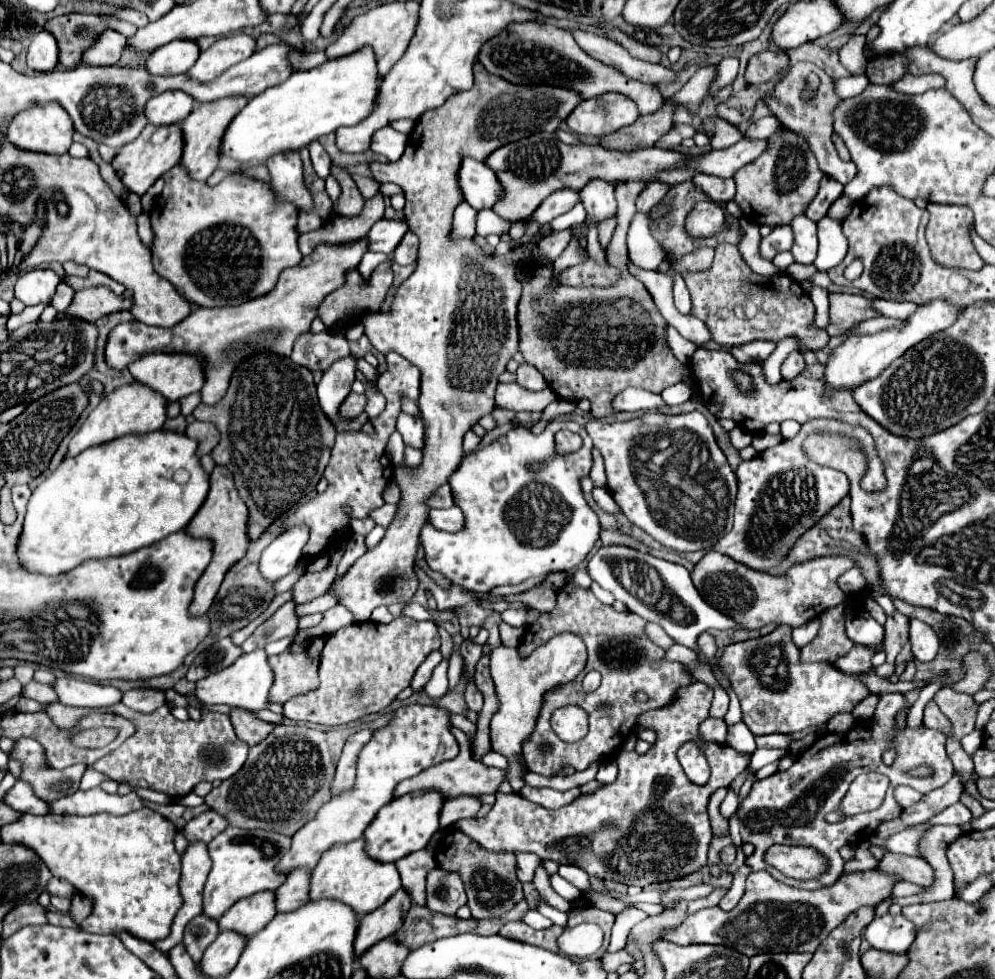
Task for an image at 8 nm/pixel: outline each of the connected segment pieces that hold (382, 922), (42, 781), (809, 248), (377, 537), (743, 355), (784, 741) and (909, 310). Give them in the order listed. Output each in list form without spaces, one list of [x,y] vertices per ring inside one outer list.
[[[397,890],[385,906],[379,910],[363,916],[357,926],[357,936],[353,942],[355,958],[359,958],[363,952],[367,952],[373,944],[381,942],[383,938],[389,938],[393,932],[399,930],[403,924],[403,916],[411,906],[411,898],[405,894],[405,890]]]
[[[33,738],[15,740],[9,758],[21,762],[21,780],[31,784],[35,796],[45,802],[77,792],[81,776],[87,770],[87,766],[83,764],[75,764],[63,770],[55,770],[47,766],[43,748]]]
[[[801,214],[801,216],[793,218],[791,226],[793,226],[793,232],[795,232],[795,244],[791,248],[795,262],[813,264],[815,262],[815,250],[817,250],[817,238],[815,238],[817,224]]]
[[[375,526],[367,536],[365,536],[365,546],[367,550],[371,550],[373,546],[377,546],[381,542],[381,538],[384,537],[386,528],[381,528],[381,526]]]
[[[749,342],[743,346],[731,348],[731,354],[743,364],[743,362],[763,362],[771,352],[775,350],[775,342]]]
[[[767,734],[756,736],[757,748],[789,748],[789,744],[793,742],[793,736],[789,734]]]
[[[873,300],[873,308],[879,310],[883,316],[891,316],[891,318],[909,318],[909,314],[915,314],[915,308],[919,308],[919,304],[915,304],[915,302]]]

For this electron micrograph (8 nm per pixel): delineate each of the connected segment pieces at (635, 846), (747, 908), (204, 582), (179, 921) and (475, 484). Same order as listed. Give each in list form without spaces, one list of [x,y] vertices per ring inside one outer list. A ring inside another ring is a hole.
[[[693,682],[691,686],[683,686],[683,690],[675,694],[669,706],[663,706],[659,710],[647,710],[647,714],[639,716],[633,734],[638,735],[640,730],[649,728],[657,734],[657,742],[645,754],[621,752],[617,756],[619,776],[611,786],[605,786],[595,794],[579,796],[571,804],[557,810],[549,810],[539,804],[533,804],[519,794],[497,792],[495,794],[497,802],[493,804],[491,812],[485,818],[469,818],[463,822],[455,822],[451,830],[463,832],[465,836],[469,836],[471,840],[475,840],[477,844],[481,844],[491,852],[519,852],[519,850],[533,852],[541,860],[553,860],[557,864],[573,864],[583,868],[589,876],[597,876],[601,880],[615,880],[625,886],[645,888],[649,884],[671,882],[689,876],[707,866],[707,848],[711,842],[711,826],[707,816],[709,796],[721,786],[730,786],[747,766],[747,756],[741,756],[726,744],[707,743],[701,744],[701,748],[707,753],[707,761],[711,768],[709,782],[705,786],[697,786],[689,782],[689,778],[685,776],[675,756],[677,748],[681,746],[681,742],[693,740],[697,736],[699,724],[709,716],[711,700],[713,700],[713,690],[703,682]]]
[[[867,870],[857,874],[843,874],[833,886],[821,888],[821,890],[801,890],[791,888],[781,882],[777,882],[767,872],[753,872],[747,878],[747,890],[741,898],[741,902],[729,910],[723,912],[719,906],[705,908],[695,914],[691,914],[683,924],[679,924],[673,930],[663,930],[661,938],[675,942],[675,944],[723,944],[739,950],[745,956],[755,956],[763,952],[813,952],[849,914],[863,906],[877,906],[881,900],[891,896],[891,888],[897,882],[895,876],[879,872],[879,870]]]
[[[215,466],[213,472],[211,472],[211,478],[209,478],[209,494],[203,502],[203,506],[197,510],[195,518],[191,518],[191,522],[187,524],[185,532],[193,538],[207,538],[213,542],[213,558],[207,566],[207,572],[199,578],[199,582],[195,584],[195,594],[193,594],[193,600],[191,600],[191,606],[189,606],[189,614],[193,618],[199,618],[203,616],[219,586],[221,586],[221,580],[225,576],[225,572],[239,560],[243,558],[245,550],[247,550],[247,506],[245,502],[239,498],[237,490],[235,490],[235,484],[233,484],[233,476],[229,474],[229,470],[225,466]]]
[[[205,844],[187,846],[187,854],[183,854],[183,874],[181,874],[181,898],[183,906],[177,912],[177,918],[171,926],[171,934],[163,940],[157,940],[155,946],[161,952],[169,952],[175,944],[183,940],[183,930],[197,914],[201,914],[201,896],[207,874],[211,870],[211,858],[207,854]]]
[[[553,420],[553,422],[549,422],[547,428],[545,428],[541,434],[537,434],[537,436],[531,434],[529,428],[517,426],[517,428],[509,430],[505,436],[501,436],[501,438],[493,440],[491,444],[481,446],[477,452],[465,456],[465,458],[461,460],[461,464],[457,466],[455,474],[451,474],[451,480],[449,480],[451,492],[453,492],[453,500],[455,500],[455,504],[463,510],[465,526],[463,526],[463,530],[459,530],[459,532],[455,532],[455,534],[447,534],[447,532],[423,532],[423,534],[421,534],[421,542],[423,542],[423,546],[425,546],[425,560],[427,560],[429,568],[435,570],[435,572],[441,572],[441,574],[443,574],[447,580],[451,580],[453,584],[457,584],[457,586],[461,586],[461,588],[467,588],[467,590],[473,590],[473,592],[489,592],[493,586],[501,586],[501,584],[521,584],[521,582],[525,582],[525,580],[529,580],[529,578],[539,578],[539,576],[545,576],[545,574],[549,574],[549,572],[579,568],[579,564],[587,558],[587,554],[591,552],[591,548],[593,548],[595,542],[599,540],[599,532],[601,532],[601,528],[599,528],[599,518],[597,518],[595,512],[587,506],[587,502],[585,502],[585,498],[583,498],[583,492],[581,492],[581,486],[579,486],[579,478],[581,478],[581,476],[587,476],[589,470],[591,470],[591,450],[593,450],[593,442],[591,442],[591,438],[589,438],[589,434],[585,432],[583,426],[579,426],[577,422],[557,422],[557,420]],[[563,428],[567,428],[567,430],[571,430],[571,432],[577,432],[577,434],[583,438],[583,446],[581,446],[577,452],[571,452],[571,454],[567,454],[567,456],[555,456],[555,440],[553,440],[553,436],[555,436],[555,432],[559,432],[559,430],[563,430]],[[533,460],[547,460],[547,462],[545,462],[545,468],[539,470],[539,472],[529,472],[529,470],[527,470],[527,464],[533,462]]]

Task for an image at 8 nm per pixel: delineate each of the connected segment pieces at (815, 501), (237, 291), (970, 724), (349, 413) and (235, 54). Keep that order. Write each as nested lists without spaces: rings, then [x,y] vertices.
[[[811,420],[801,426],[801,432],[793,440],[783,440],[775,448],[757,454],[749,462],[737,466],[739,494],[735,500],[735,526],[733,530],[715,542],[711,550],[731,556],[735,562],[741,562],[759,572],[771,572],[787,558],[787,550],[849,494],[849,480],[841,470],[821,466],[807,458],[803,450],[805,438],[815,430],[839,432],[849,438],[861,436],[861,428],[853,428],[839,420]]]
[[[181,166],[171,168],[165,176],[165,188],[155,202],[149,218],[153,228],[153,266],[155,272],[167,278],[175,290],[197,306],[235,306],[245,298],[263,296],[277,284],[281,270],[301,262],[297,240],[297,208],[291,204],[275,204],[273,192],[265,182],[249,180],[241,174],[231,174],[217,186],[191,180]]]
[[[943,688],[935,694],[933,700],[939,704],[941,712],[951,720],[953,736],[957,740],[961,740],[963,736],[975,730],[975,714],[977,714],[979,704],[971,696],[957,694],[949,688]]]
[[[351,392],[345,398],[345,402],[341,404],[341,410],[339,412],[341,412],[343,418],[355,418],[355,416],[359,416],[365,410],[365,404],[367,404],[367,396],[365,394]]]
[[[235,34],[217,40],[197,58],[195,66],[187,72],[189,78],[199,82],[209,82],[219,78],[229,66],[249,58],[255,52],[255,38],[247,34]]]

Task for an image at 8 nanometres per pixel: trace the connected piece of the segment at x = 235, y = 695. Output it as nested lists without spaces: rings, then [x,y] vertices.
[[[255,650],[249,654],[243,654],[235,664],[231,664],[225,670],[219,670],[215,674],[209,674],[207,678],[197,682],[195,696],[201,704],[215,706],[215,704],[229,704],[233,708],[245,708],[245,710],[261,710],[269,708],[276,714],[283,714],[283,706],[280,704],[269,704],[267,694],[273,684],[273,672],[267,664],[267,654],[265,650]]]

